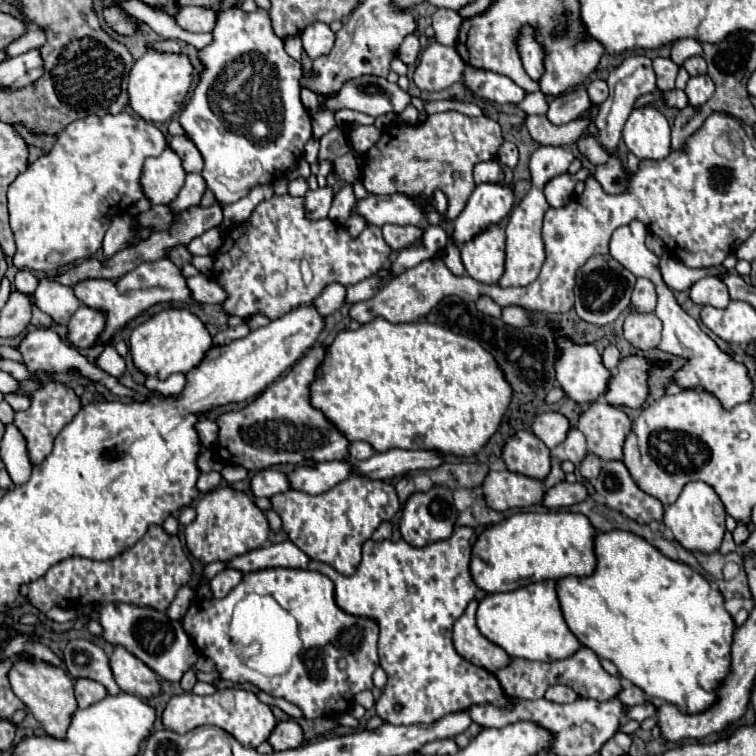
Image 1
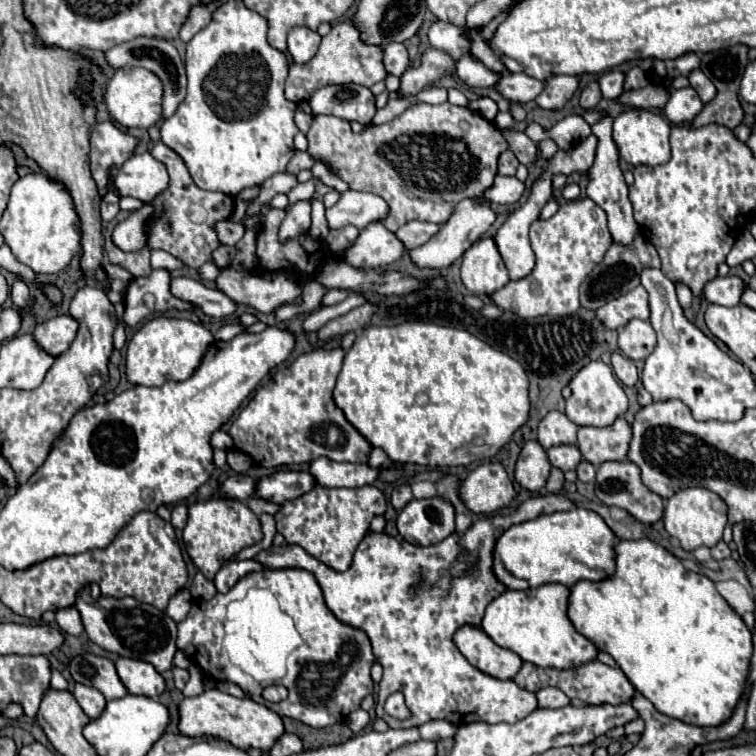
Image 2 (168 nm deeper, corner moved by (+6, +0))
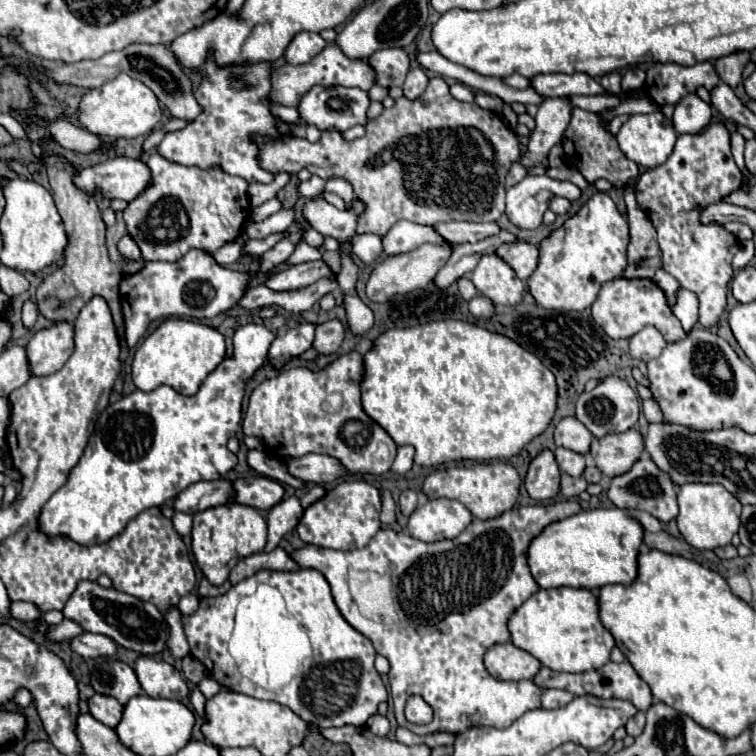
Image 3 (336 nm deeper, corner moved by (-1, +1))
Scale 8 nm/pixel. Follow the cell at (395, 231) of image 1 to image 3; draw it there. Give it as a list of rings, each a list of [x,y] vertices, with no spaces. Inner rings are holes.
[[[440,222],[434,224],[434,228],[452,244],[462,244],[462,242],[480,242],[488,236],[494,236],[500,232],[500,226],[496,222]]]

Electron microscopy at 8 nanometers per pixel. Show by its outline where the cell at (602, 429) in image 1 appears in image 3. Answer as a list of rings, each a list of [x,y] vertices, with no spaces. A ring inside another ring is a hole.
[[[638,430],[622,434],[606,434],[604,438],[592,440],[592,458],[602,474],[608,478],[626,474],[644,450],[644,438]]]

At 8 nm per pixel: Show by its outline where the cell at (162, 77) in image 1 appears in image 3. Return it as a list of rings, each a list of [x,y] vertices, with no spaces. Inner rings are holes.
[[[120,74],[112,82],[106,82],[104,86],[94,88],[88,94],[84,94],[76,110],[76,116],[80,124],[96,136],[138,138],[138,136],[152,132],[158,126],[162,112],[158,106],[158,98],[148,86],[144,86],[140,80],[130,78],[128,74]]]

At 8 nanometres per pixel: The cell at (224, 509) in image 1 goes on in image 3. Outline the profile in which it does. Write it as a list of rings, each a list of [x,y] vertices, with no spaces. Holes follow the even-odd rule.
[[[226,502],[224,506],[214,506],[194,514],[194,528],[191,532],[193,557],[196,564],[210,580],[210,584],[224,584],[228,580],[230,570],[250,554],[262,552],[266,546],[266,520],[252,506]]]

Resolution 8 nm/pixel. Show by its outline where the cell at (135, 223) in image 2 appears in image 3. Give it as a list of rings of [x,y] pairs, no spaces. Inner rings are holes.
[[[128,234],[118,242],[118,252],[120,252],[126,260],[140,260],[140,250],[138,250],[136,242],[132,242],[132,238],[130,238]]]

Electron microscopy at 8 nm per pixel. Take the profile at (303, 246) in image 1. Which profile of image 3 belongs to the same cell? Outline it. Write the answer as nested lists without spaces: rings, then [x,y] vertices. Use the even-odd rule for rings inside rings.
[[[396,222],[390,232],[382,238],[384,242],[384,252],[386,256],[394,256],[394,254],[404,254],[410,250],[416,250],[418,246],[430,242],[430,244],[446,244],[444,238],[440,238],[440,234],[436,234],[436,230],[432,230],[432,226],[424,226],[424,224],[414,224],[414,222]]]

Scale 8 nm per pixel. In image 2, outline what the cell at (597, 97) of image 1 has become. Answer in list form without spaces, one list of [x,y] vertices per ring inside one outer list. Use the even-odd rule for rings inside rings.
[[[607,71],[599,77],[599,87],[603,99],[615,99],[623,93],[623,73],[621,71]]]

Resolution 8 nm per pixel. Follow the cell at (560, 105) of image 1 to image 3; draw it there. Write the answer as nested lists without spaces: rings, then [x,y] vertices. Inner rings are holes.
[[[610,72],[610,74],[606,74],[600,82],[602,82],[602,86],[608,90],[608,92],[612,92],[612,94],[620,94],[622,92],[622,88],[620,88],[620,74],[618,72]]]

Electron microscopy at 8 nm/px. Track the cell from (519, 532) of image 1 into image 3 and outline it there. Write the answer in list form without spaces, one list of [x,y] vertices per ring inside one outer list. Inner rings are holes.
[[[596,508],[596,510],[586,510],[546,526],[540,532],[540,536],[536,536],[530,542],[528,564],[540,588],[568,586],[568,588],[598,590],[608,584],[632,584],[638,574],[638,554],[640,554],[642,542],[644,542],[644,528],[634,516],[630,516],[630,510]]]

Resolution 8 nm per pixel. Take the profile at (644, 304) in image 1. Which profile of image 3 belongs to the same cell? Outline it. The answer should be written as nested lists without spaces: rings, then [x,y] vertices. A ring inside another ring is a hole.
[[[618,278],[618,280],[604,282],[596,302],[592,304],[592,318],[610,338],[616,338],[616,340],[632,338],[632,334],[640,332],[648,324],[658,328],[666,342],[678,342],[686,338],[686,332],[680,320],[672,314],[668,300],[664,298],[664,292],[660,290],[660,286],[656,286],[654,280],[648,280],[648,278],[636,278],[636,280]]]

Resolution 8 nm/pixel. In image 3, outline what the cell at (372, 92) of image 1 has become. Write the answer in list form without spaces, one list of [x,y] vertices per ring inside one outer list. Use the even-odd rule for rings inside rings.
[[[312,86],[298,104],[300,124],[312,124],[318,130],[338,130],[344,132],[356,124],[366,124],[366,110],[370,106],[368,94],[360,88],[344,88],[344,86]]]

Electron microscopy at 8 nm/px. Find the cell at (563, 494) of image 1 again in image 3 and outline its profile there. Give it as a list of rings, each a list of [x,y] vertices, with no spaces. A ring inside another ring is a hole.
[[[576,500],[548,506],[520,506],[492,520],[474,520],[460,536],[432,544],[420,542],[406,532],[384,528],[364,550],[342,552],[308,544],[302,550],[294,550],[292,558],[302,568],[316,568],[328,578],[342,616],[374,644],[378,654],[390,660],[388,680],[396,720],[402,728],[414,734],[450,732],[454,736],[472,726],[508,728],[524,712],[540,708],[542,688],[531,680],[492,678],[484,672],[484,654],[490,646],[510,640],[508,618],[540,590],[528,570],[528,542],[532,542],[544,526],[578,514],[580,510]],[[352,554],[370,554],[370,558],[360,558],[360,568],[386,574],[384,586],[390,586],[390,600],[372,596],[370,608],[358,610],[348,588],[350,568],[354,564]],[[444,614],[447,615],[444,617]],[[372,618],[380,618],[380,622]],[[440,618],[443,619],[440,621]],[[384,622],[400,622],[404,628]],[[436,626],[439,630],[428,634],[428,630],[436,630]],[[404,630],[420,630],[420,634],[426,636]],[[412,694],[420,694],[434,708],[434,720],[430,724],[416,726],[404,718],[404,706]]]

